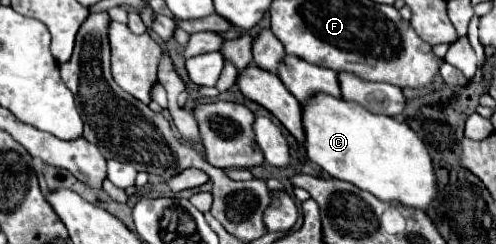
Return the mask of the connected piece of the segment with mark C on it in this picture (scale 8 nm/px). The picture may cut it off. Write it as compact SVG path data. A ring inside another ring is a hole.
M316 94L308 106L302 106L302 124L306 132L306 154L308 158L318 164L324 172L328 172L332 178L350 182L358 186L360 190L366 190L374 194L382 202L398 202L406 208L416 208L422 212L428 212L430 204L438 196L438 178L434 172L432 158L424 146L424 142L418 138L414 130L410 130L406 124L396 122L390 116L380 116L364 110L356 102L346 102L340 98L332 98L330 94Z

